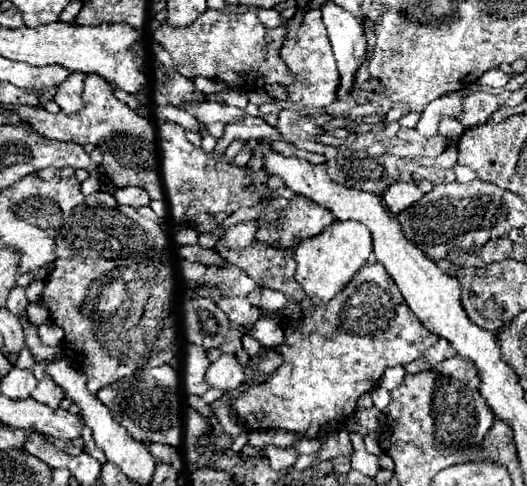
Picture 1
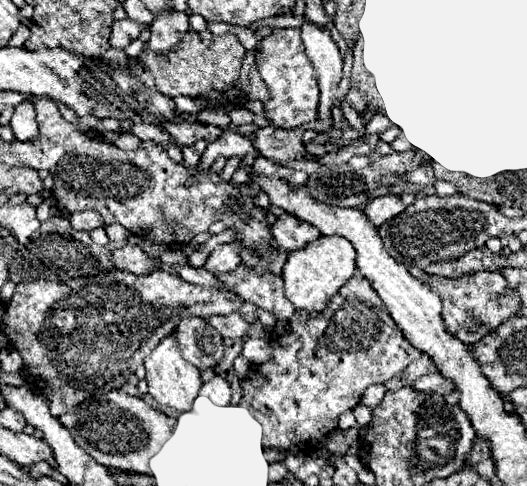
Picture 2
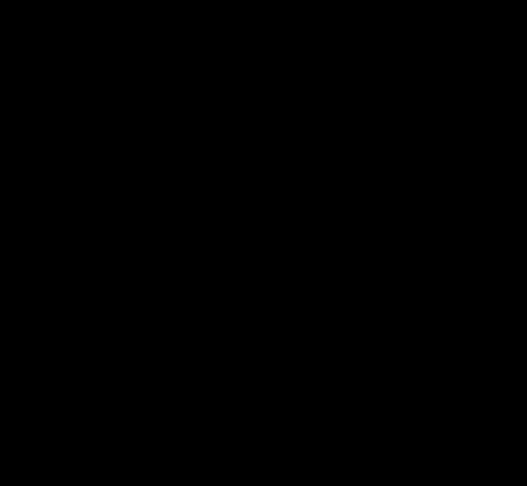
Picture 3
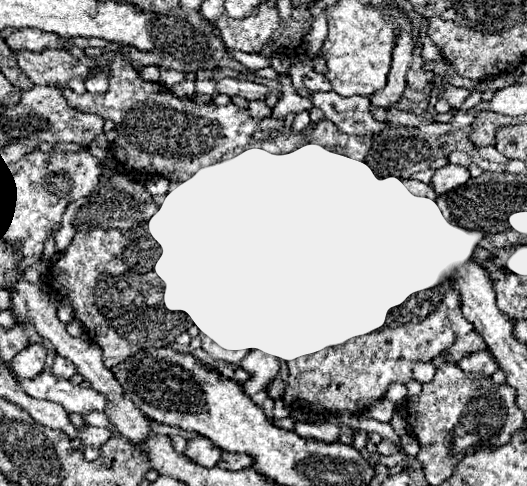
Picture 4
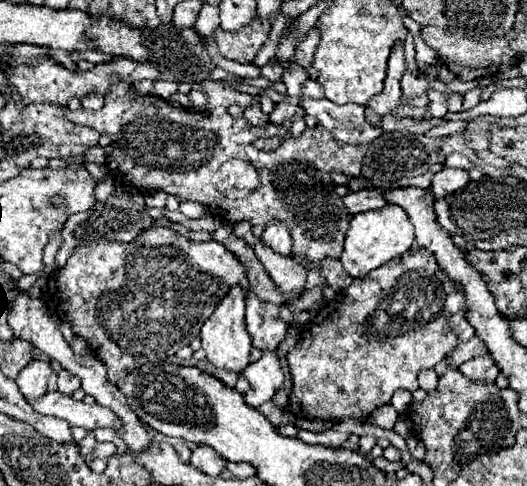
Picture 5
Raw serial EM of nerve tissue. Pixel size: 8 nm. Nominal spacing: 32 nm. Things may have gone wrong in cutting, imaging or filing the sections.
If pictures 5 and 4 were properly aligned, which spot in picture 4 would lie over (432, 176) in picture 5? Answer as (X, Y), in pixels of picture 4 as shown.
(434, 171)

